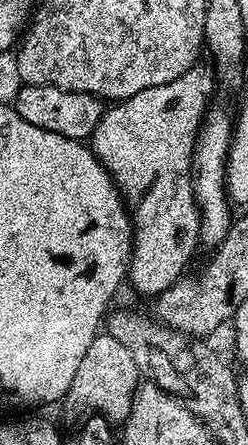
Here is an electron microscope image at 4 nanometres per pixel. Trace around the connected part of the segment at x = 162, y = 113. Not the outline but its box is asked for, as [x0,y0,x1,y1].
[88,67,215,298]

